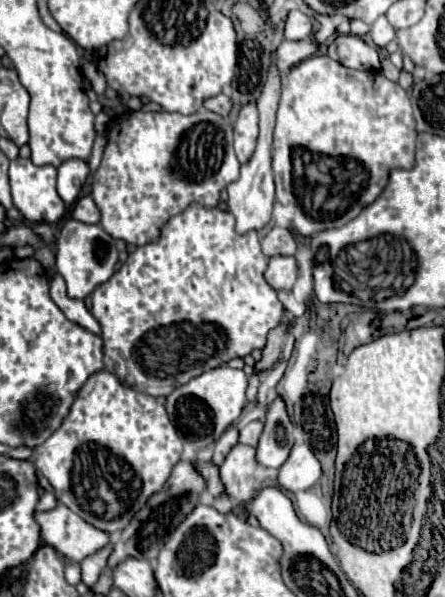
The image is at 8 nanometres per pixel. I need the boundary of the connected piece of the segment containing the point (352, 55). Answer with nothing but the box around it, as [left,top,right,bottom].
[329,34,379,70]

